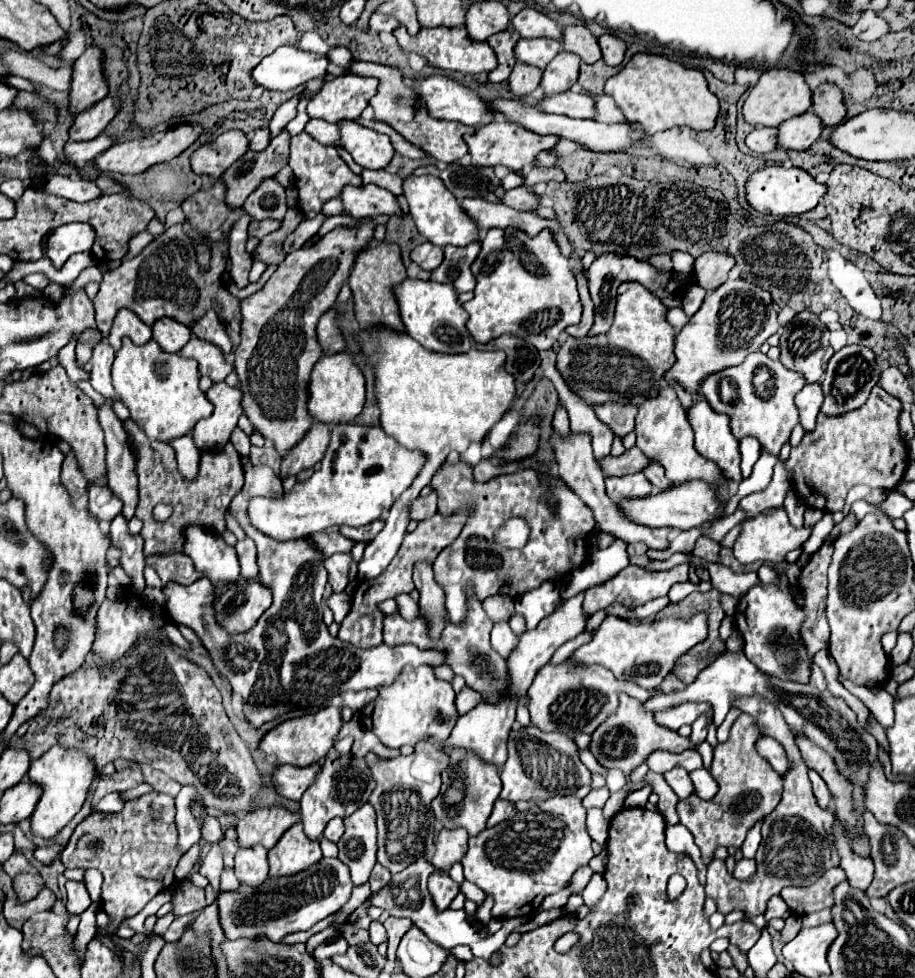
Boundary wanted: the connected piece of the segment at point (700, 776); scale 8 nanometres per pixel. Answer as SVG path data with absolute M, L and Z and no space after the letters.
M693 770L689 772L693 784L695 784L695 794L701 796L703 800L709 800L717 794L717 784L711 776L707 776L707 770Z

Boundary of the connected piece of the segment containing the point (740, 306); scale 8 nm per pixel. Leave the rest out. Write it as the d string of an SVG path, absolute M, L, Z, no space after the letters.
M743 278L727 280L717 290L707 292L701 308L679 332L679 360L665 378L679 380L679 384L697 392L701 380L709 376L709 372L741 364L745 356L759 350L761 344L777 332L777 328L777 310L765 288Z

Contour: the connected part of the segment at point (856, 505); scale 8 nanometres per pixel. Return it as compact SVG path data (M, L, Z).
M858 500L854 502L851 506L850 512L853 512L858 522L861 521L868 513L882 514L888 518L888 516L884 514L879 508L877 508L875 505L868 504L864 500Z

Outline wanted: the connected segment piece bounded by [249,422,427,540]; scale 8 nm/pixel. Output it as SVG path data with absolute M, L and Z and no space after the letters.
M337 424L321 460L321 468L305 482L297 482L281 500L253 498L249 502L251 524L275 540L311 536L329 526L365 526L389 512L393 502L411 486L427 456L409 450L385 434L381 426Z

